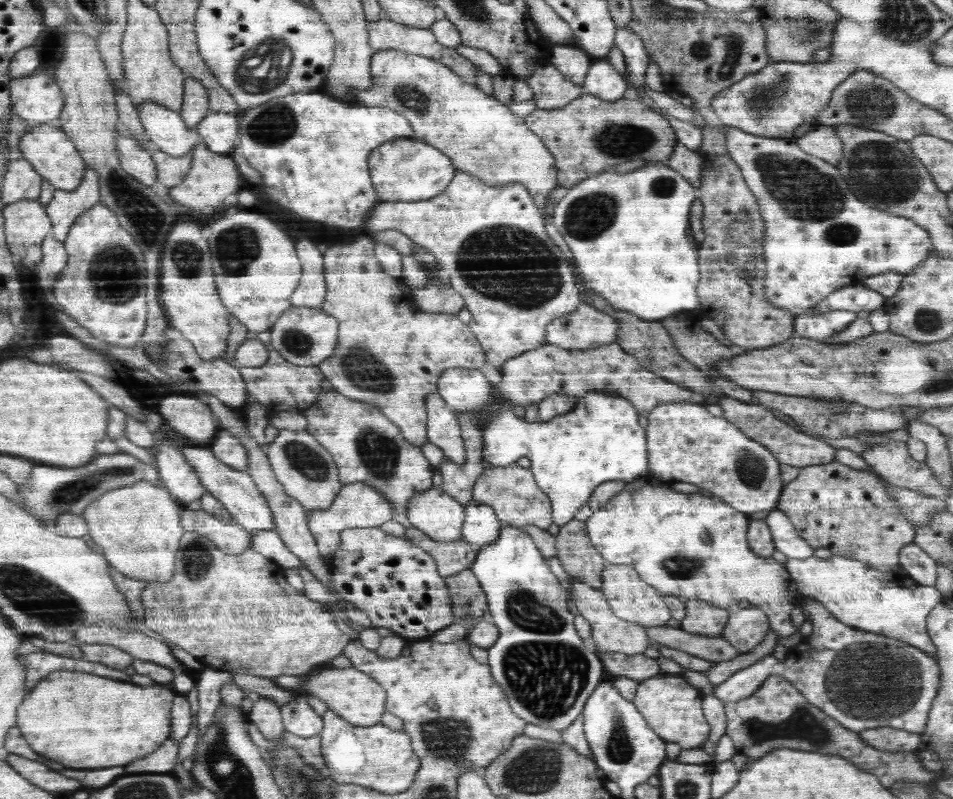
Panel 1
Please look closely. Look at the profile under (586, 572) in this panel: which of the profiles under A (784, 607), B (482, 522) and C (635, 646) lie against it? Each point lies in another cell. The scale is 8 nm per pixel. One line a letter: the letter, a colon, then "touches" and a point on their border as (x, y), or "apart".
A: touches (592, 545)
B: apart
C: touches (585, 582)

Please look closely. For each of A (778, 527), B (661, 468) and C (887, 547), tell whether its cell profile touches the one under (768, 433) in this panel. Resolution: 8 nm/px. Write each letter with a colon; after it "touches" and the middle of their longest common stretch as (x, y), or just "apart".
A: apart
B: touches (751, 437)
C: touches (818, 464)

